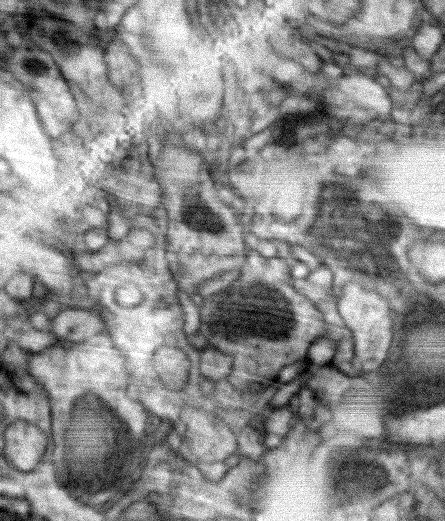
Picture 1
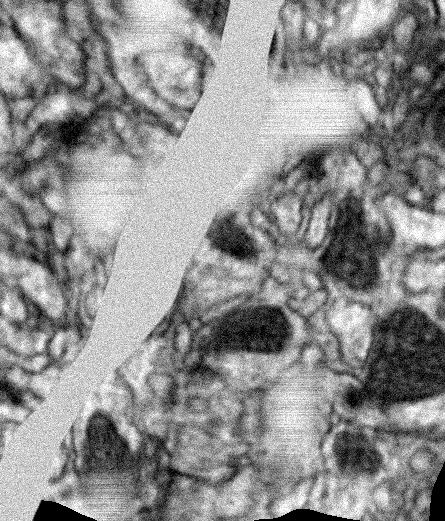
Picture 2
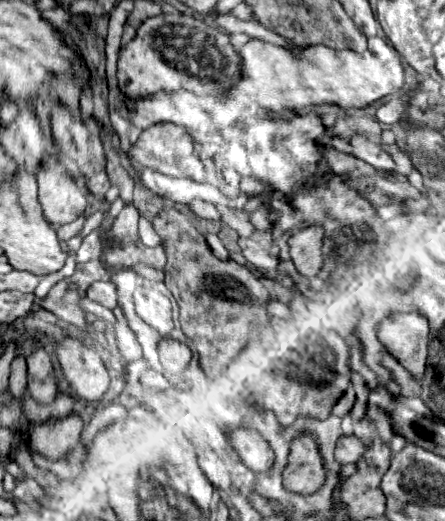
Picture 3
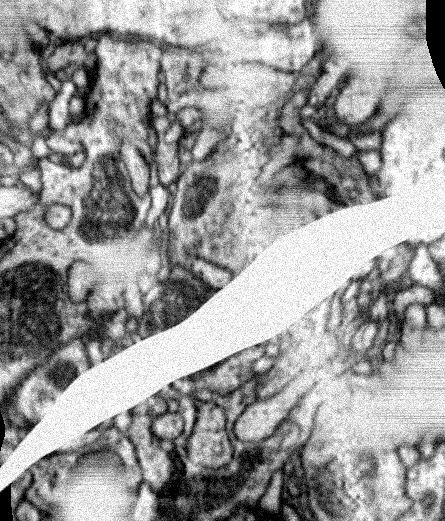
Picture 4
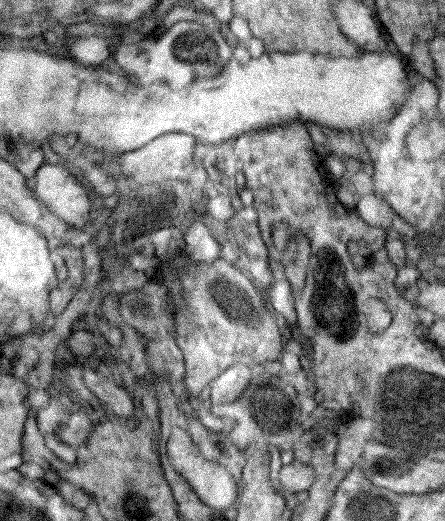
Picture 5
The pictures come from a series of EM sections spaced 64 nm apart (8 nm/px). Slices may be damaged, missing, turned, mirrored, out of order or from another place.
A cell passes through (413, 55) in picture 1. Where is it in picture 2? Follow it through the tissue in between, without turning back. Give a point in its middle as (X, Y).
(401, 62)

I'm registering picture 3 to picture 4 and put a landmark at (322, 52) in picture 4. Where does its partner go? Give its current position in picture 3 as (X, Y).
(99, 127)

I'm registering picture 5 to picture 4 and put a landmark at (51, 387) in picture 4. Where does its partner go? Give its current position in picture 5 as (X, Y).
(397, 472)

